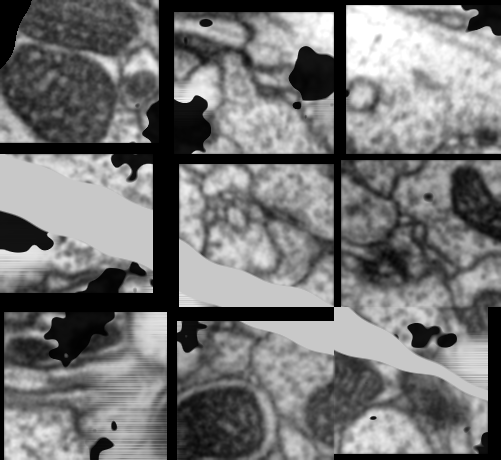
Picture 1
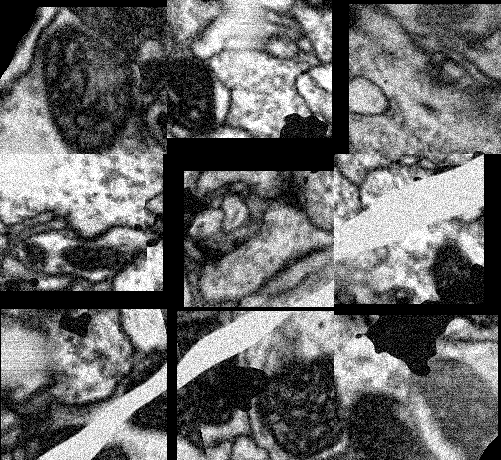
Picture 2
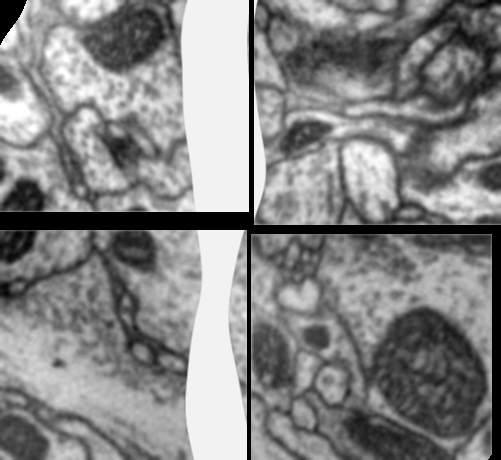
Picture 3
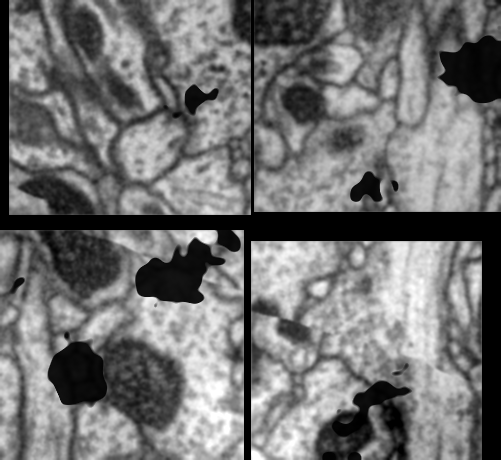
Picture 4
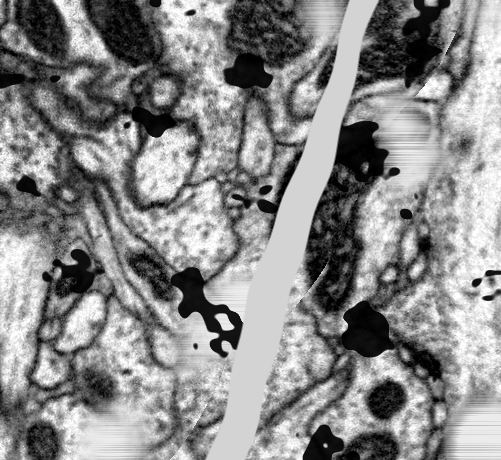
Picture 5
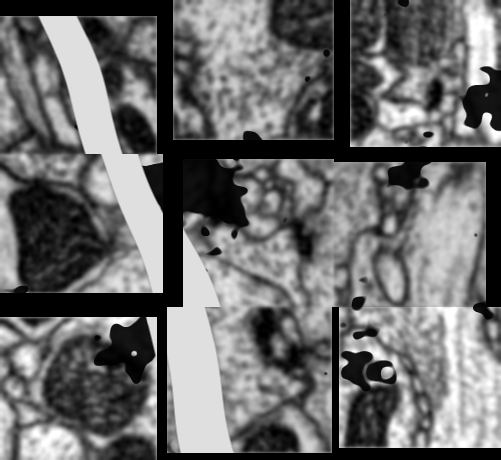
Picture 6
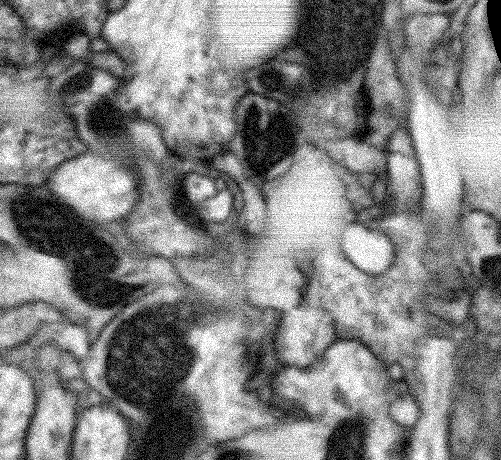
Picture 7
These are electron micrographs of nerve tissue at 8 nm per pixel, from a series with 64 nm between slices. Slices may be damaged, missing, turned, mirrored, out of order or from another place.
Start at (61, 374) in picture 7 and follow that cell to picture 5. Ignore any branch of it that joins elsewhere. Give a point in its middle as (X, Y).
(51, 370)

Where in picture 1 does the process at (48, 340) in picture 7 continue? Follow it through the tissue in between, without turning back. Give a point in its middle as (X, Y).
(299, 451)

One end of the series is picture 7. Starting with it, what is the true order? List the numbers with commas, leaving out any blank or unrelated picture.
7, 2, 6, 1, 4, 3, 5

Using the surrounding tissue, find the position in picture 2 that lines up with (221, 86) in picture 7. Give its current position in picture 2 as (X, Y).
(127, 154)

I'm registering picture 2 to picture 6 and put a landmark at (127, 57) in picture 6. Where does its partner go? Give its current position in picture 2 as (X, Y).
(17, 229)

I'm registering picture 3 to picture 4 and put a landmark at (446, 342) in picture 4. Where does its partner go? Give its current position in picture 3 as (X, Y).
(26, 392)

